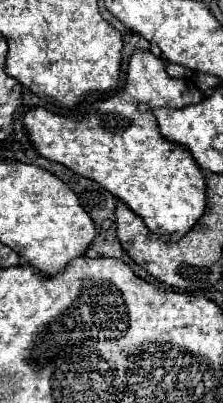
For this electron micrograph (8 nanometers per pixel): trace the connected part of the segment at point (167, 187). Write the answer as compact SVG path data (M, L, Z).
M135 51L129 59L127 67L127 81L121 91L117 91L111 97L105 99L107 113L89 113L81 121L75 121L67 115L57 115L43 107L33 107L23 115L23 125L29 135L29 141L33 143L35 151L55 163L61 163L69 167L73 173L97 181L103 189L113 193L117 199L127 203L127 207L143 219L143 223L159 235L159 239L173 241L181 239L185 231L197 223L197 219L205 211L205 179L189 155L181 145L171 145L171 141L165 141L159 133L157 119L153 117L155 107L185 107L187 103L199 103L203 101L203 93L197 89L197 85L189 79L173 79L165 71L167 61L155 57L151 51Z

